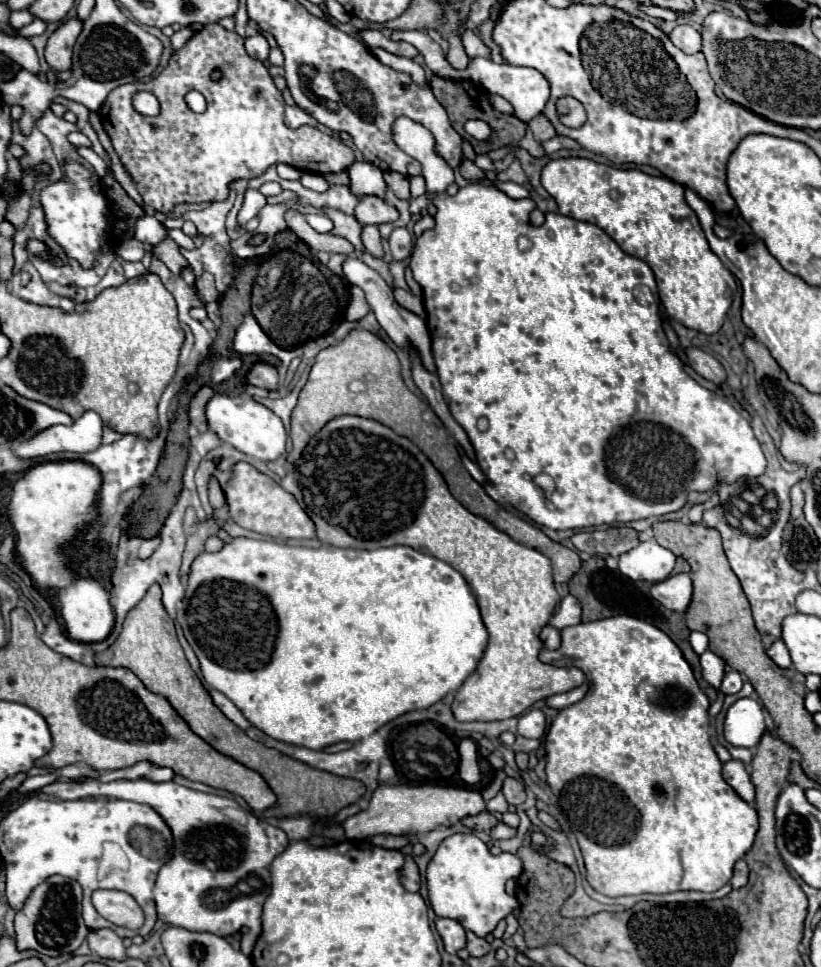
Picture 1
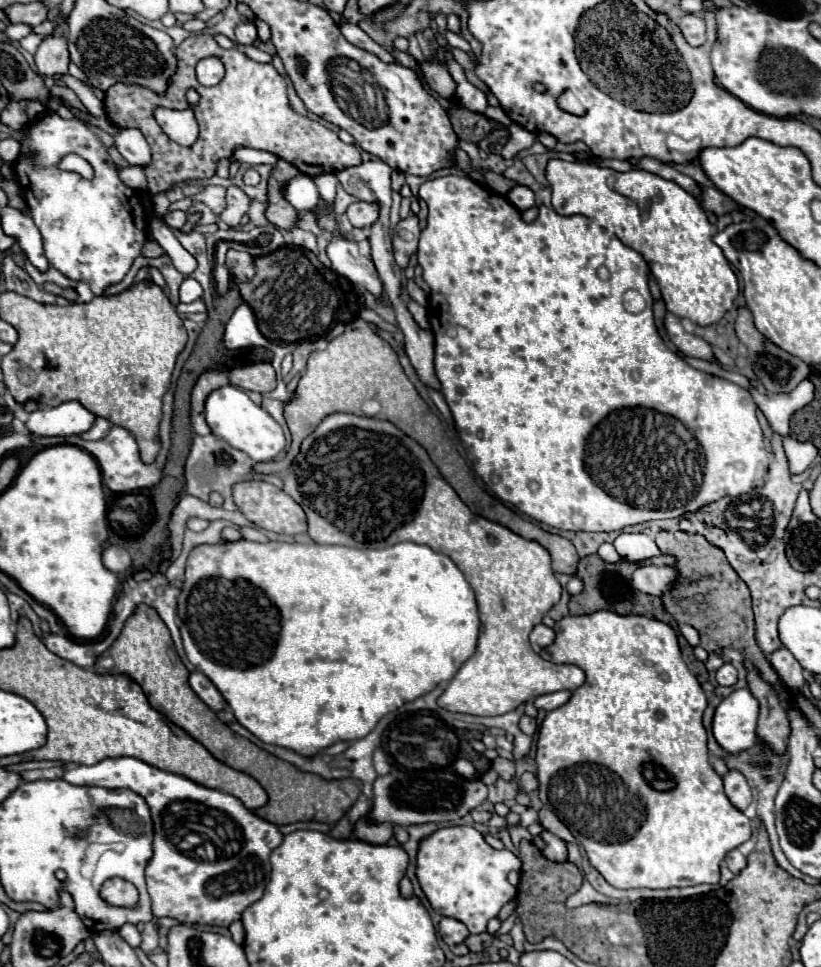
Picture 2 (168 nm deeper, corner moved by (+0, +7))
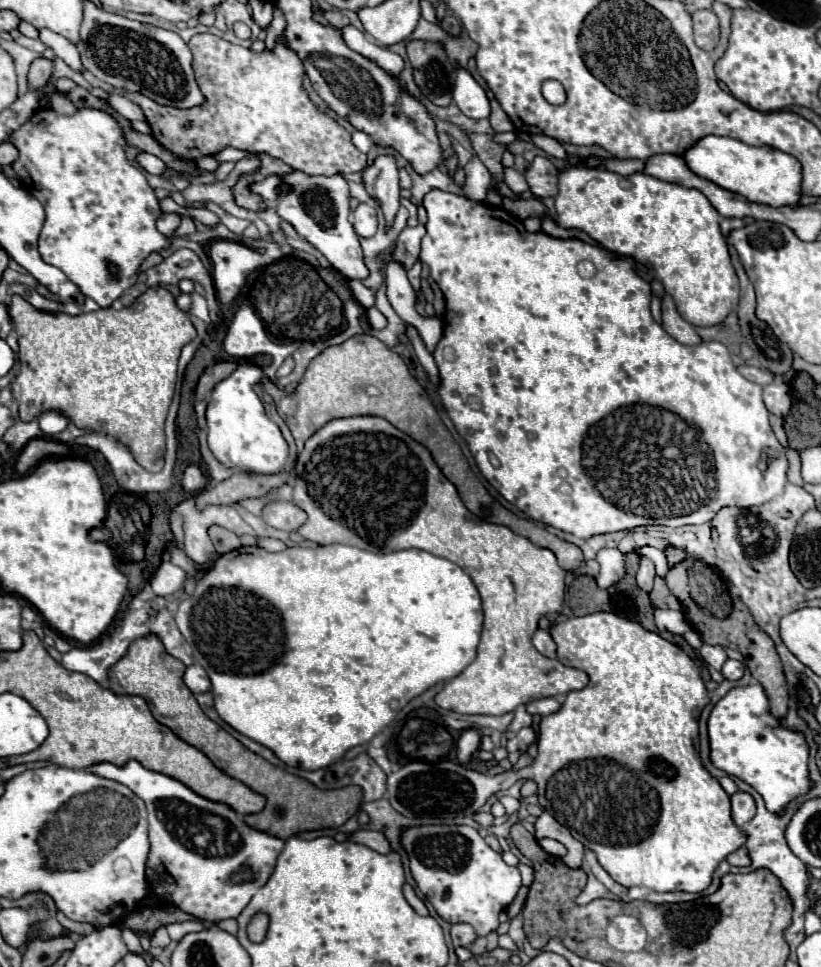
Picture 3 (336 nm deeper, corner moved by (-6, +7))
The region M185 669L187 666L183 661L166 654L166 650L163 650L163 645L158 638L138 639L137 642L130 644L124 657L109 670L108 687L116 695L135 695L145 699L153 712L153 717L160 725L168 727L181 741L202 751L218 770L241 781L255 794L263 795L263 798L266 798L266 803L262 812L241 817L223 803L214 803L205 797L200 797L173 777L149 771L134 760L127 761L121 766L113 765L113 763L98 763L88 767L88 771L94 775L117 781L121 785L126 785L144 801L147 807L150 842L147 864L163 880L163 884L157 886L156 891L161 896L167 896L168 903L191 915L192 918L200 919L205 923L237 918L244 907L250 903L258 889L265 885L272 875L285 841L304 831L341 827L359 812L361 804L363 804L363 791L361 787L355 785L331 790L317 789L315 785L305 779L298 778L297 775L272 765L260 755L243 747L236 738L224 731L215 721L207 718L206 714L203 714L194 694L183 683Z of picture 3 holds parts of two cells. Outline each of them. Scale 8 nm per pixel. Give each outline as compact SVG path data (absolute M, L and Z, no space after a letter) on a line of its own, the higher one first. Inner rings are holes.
M158 638L138 639L109 670L108 687L116 695L135 695L145 699L160 725L168 727L181 741L202 751L218 770L241 781L255 794L263 795L266 803L262 812L243 816L243 822L256 831L263 831L285 842L304 831L336 829L357 815L363 804L361 787L351 785L340 789L317 789L305 779L272 765L243 747L236 738L203 714L194 694L183 683L185 669L187 666L183 661L166 654Z
M134 760L121 766L98 763L88 771L126 785L144 801L150 842L147 864L163 880L156 891L192 918L204 923L237 918L272 875L285 842L252 829L223 803L200 797L173 777L149 771Z

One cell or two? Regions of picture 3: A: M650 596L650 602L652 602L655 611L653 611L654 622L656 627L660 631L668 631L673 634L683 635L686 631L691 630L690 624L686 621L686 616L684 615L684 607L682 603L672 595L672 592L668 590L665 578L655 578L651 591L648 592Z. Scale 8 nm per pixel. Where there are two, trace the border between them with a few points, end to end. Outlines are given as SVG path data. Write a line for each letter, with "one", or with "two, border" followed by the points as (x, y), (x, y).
A: two, border (655, 608), (673, 608), (682, 612)

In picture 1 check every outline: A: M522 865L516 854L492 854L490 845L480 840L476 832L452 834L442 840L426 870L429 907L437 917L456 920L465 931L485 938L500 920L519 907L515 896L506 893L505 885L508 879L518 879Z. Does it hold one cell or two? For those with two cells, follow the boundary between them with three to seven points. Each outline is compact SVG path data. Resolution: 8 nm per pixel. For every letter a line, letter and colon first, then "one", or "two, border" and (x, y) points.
A: one

